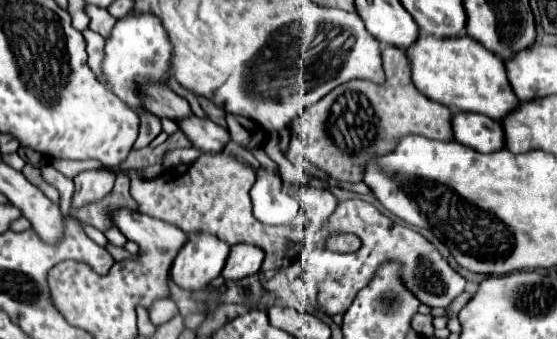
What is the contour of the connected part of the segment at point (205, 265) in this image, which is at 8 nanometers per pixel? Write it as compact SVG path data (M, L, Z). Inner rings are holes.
M190 233L188 243L176 255L170 277L184 291L202 291L214 277L220 275L230 247L208 235Z

